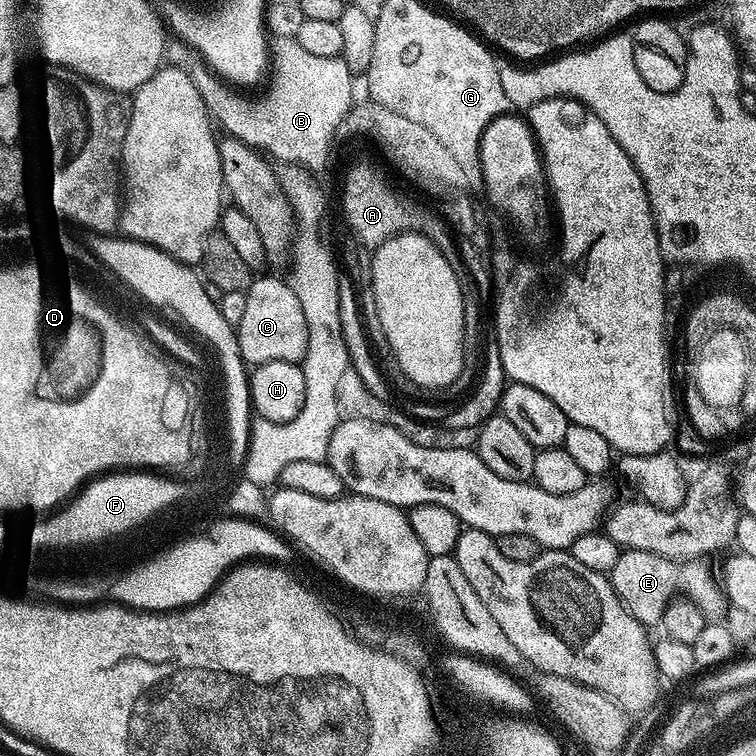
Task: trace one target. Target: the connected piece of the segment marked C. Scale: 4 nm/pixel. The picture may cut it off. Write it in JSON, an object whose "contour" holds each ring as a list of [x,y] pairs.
{"contour":[[[261,275],[253,279],[246,289],[246,310],[242,313],[242,322],[235,325],[236,341],[240,347],[240,357],[245,365],[255,366],[266,362],[290,362],[300,364],[306,354],[306,318],[302,315],[302,306],[294,298],[287,279]]]}

